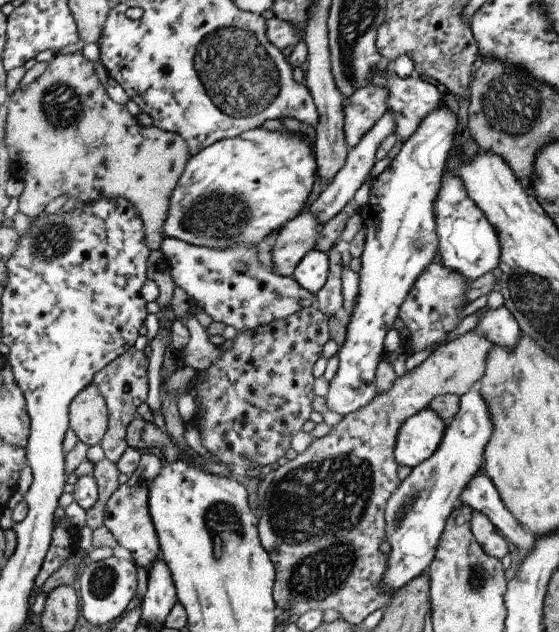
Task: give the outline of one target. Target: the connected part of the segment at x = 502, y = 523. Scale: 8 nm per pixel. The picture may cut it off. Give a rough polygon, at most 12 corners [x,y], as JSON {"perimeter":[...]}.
{"perimeter":[[474,475],[461,504],[481,512],[521,554],[534,535],[503,505],[487,476]]}

